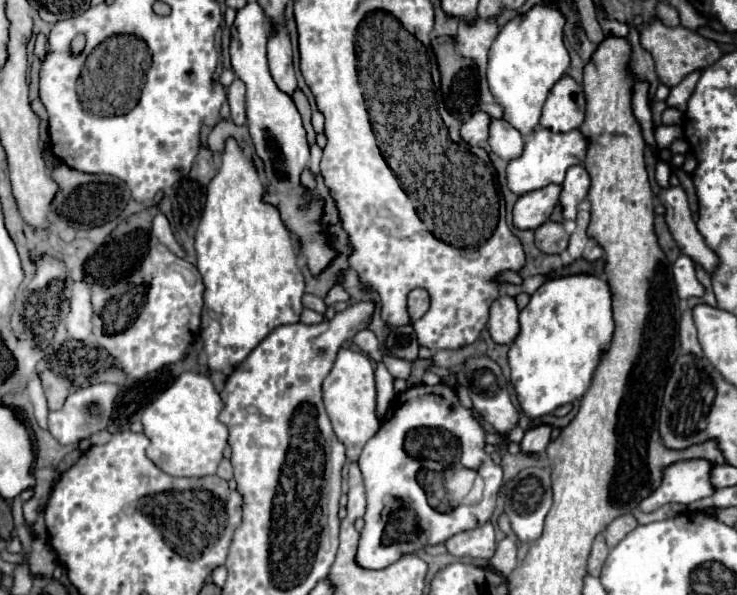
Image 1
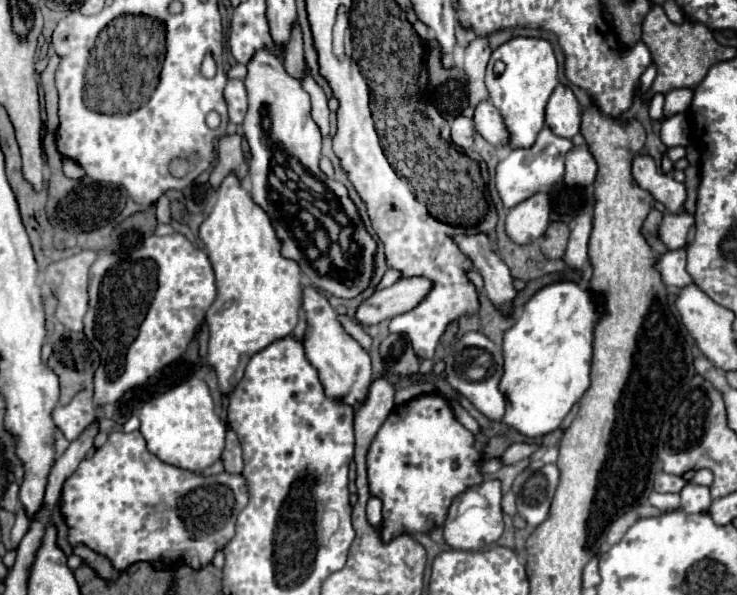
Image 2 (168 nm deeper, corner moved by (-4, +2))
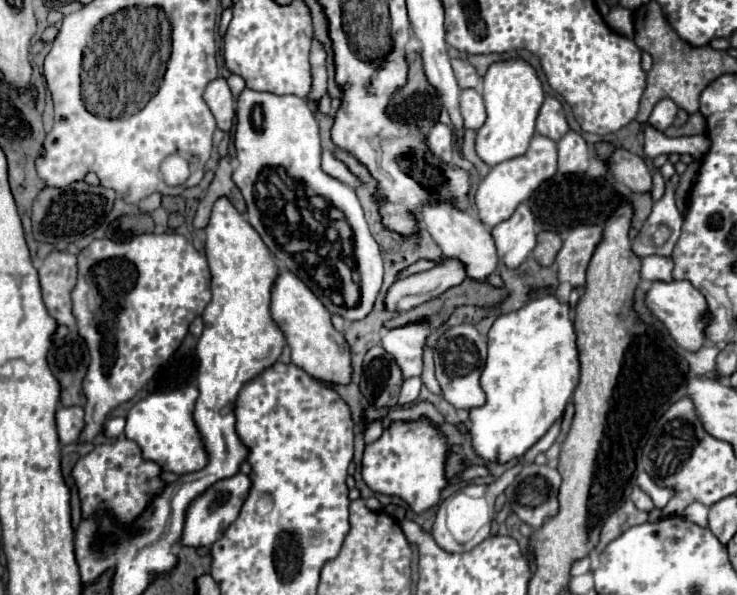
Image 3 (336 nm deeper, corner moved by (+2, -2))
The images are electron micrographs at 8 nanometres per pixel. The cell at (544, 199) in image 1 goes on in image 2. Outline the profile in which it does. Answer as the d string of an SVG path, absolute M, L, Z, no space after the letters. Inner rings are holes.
M539 192L509 210L505 232L515 244L527 244L545 234L549 226L549 198Z

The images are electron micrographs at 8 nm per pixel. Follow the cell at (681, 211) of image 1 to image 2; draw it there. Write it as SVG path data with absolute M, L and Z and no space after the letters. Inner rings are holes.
M635 156L633 158L633 178L635 182L651 192L651 196L665 204L667 210L681 210L687 198L685 186L675 182L669 174L657 170L657 164L651 156Z

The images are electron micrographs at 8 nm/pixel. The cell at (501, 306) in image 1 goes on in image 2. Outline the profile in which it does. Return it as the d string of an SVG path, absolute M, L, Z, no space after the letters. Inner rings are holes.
M457 234L453 236L459 250L471 260L473 268L483 276L485 290L489 300L497 308L511 306L515 298L513 278L509 274L507 264L503 262L501 254L497 252L493 240L487 234Z

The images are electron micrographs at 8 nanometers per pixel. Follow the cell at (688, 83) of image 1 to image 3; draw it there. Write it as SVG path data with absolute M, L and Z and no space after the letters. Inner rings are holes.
M663 98L663 100L657 102L657 106L653 108L653 112L651 112L651 116L649 116L649 124L663 132L663 130L667 130L667 128L673 124L677 110L679 110L679 108L677 108L677 104L675 104L673 100Z

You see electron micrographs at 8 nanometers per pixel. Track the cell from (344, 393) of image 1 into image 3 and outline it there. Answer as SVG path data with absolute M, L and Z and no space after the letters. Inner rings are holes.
M281 272L271 294L271 316L283 330L291 348L291 362L303 368L309 376L335 386L347 386L353 378L351 348L341 332L331 324L329 310L321 300L291 272Z

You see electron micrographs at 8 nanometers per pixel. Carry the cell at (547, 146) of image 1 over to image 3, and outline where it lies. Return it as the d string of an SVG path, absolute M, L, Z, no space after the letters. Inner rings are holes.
M535 134L531 138L529 150L523 156L505 160L497 166L491 168L491 172L485 176L481 182L477 194L475 194L475 204L479 208L479 218L485 226L495 226L503 220L507 220L515 208L525 202L545 180L549 180L557 172L557 144L551 138L545 138L541 134Z

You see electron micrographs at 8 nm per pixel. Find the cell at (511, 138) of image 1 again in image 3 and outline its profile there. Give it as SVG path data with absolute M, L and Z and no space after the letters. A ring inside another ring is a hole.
M469 88L461 92L461 116L463 116L463 124L469 130L479 130L485 124L485 104L483 98L477 90Z

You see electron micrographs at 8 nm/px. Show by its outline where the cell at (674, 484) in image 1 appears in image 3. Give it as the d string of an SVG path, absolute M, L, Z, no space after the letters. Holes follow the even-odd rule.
M691 502L691 504L685 508L683 516L685 516L689 522L695 522L695 524L699 524L699 526L707 526L707 512L709 512L709 508L707 508L705 504L701 504L701 502Z

